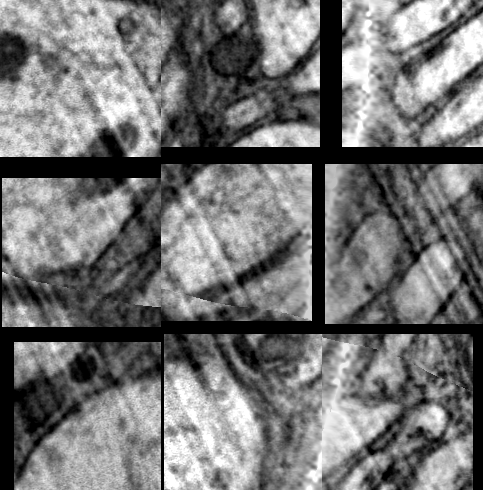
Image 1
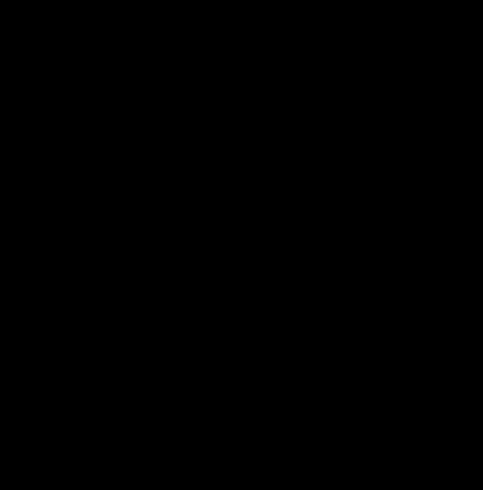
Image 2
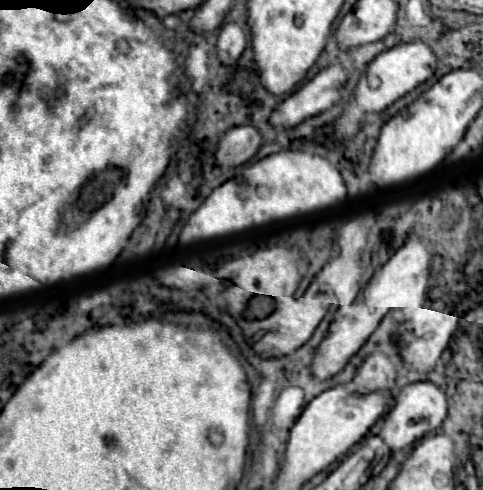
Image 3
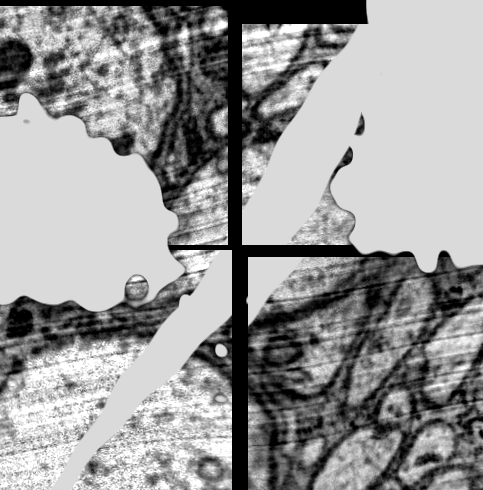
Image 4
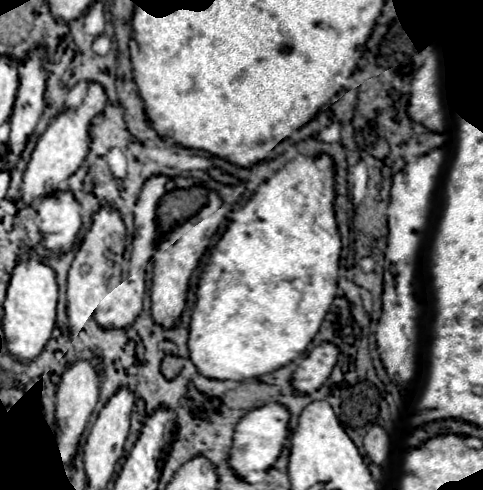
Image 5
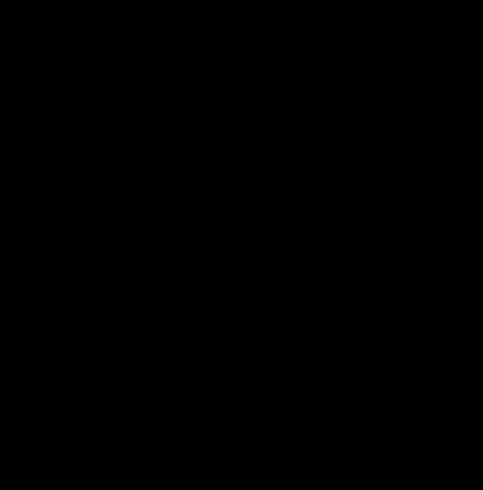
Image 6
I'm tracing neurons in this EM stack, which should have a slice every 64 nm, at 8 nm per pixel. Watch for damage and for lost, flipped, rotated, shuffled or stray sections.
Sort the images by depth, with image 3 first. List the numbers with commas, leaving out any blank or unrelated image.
3, 4, 1, 5

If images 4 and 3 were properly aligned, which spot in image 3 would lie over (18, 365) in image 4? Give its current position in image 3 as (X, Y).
(57, 348)

